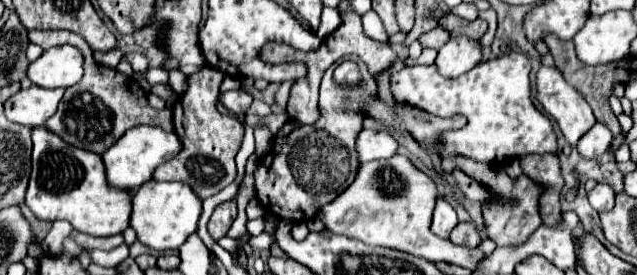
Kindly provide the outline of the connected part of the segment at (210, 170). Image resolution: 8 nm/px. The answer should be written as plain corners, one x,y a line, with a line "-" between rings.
203,67
201,71
187,77
187,91
173,105
175,133
181,137
183,149
175,159
155,169
153,173
155,181
185,183
201,199
207,199
223,191
227,185
235,181
237,177
235,155
243,143
245,129
239,121
235,121
235,117
227,117
217,111
215,101
219,97
219,87
221,87
223,77
225,75
213,67

